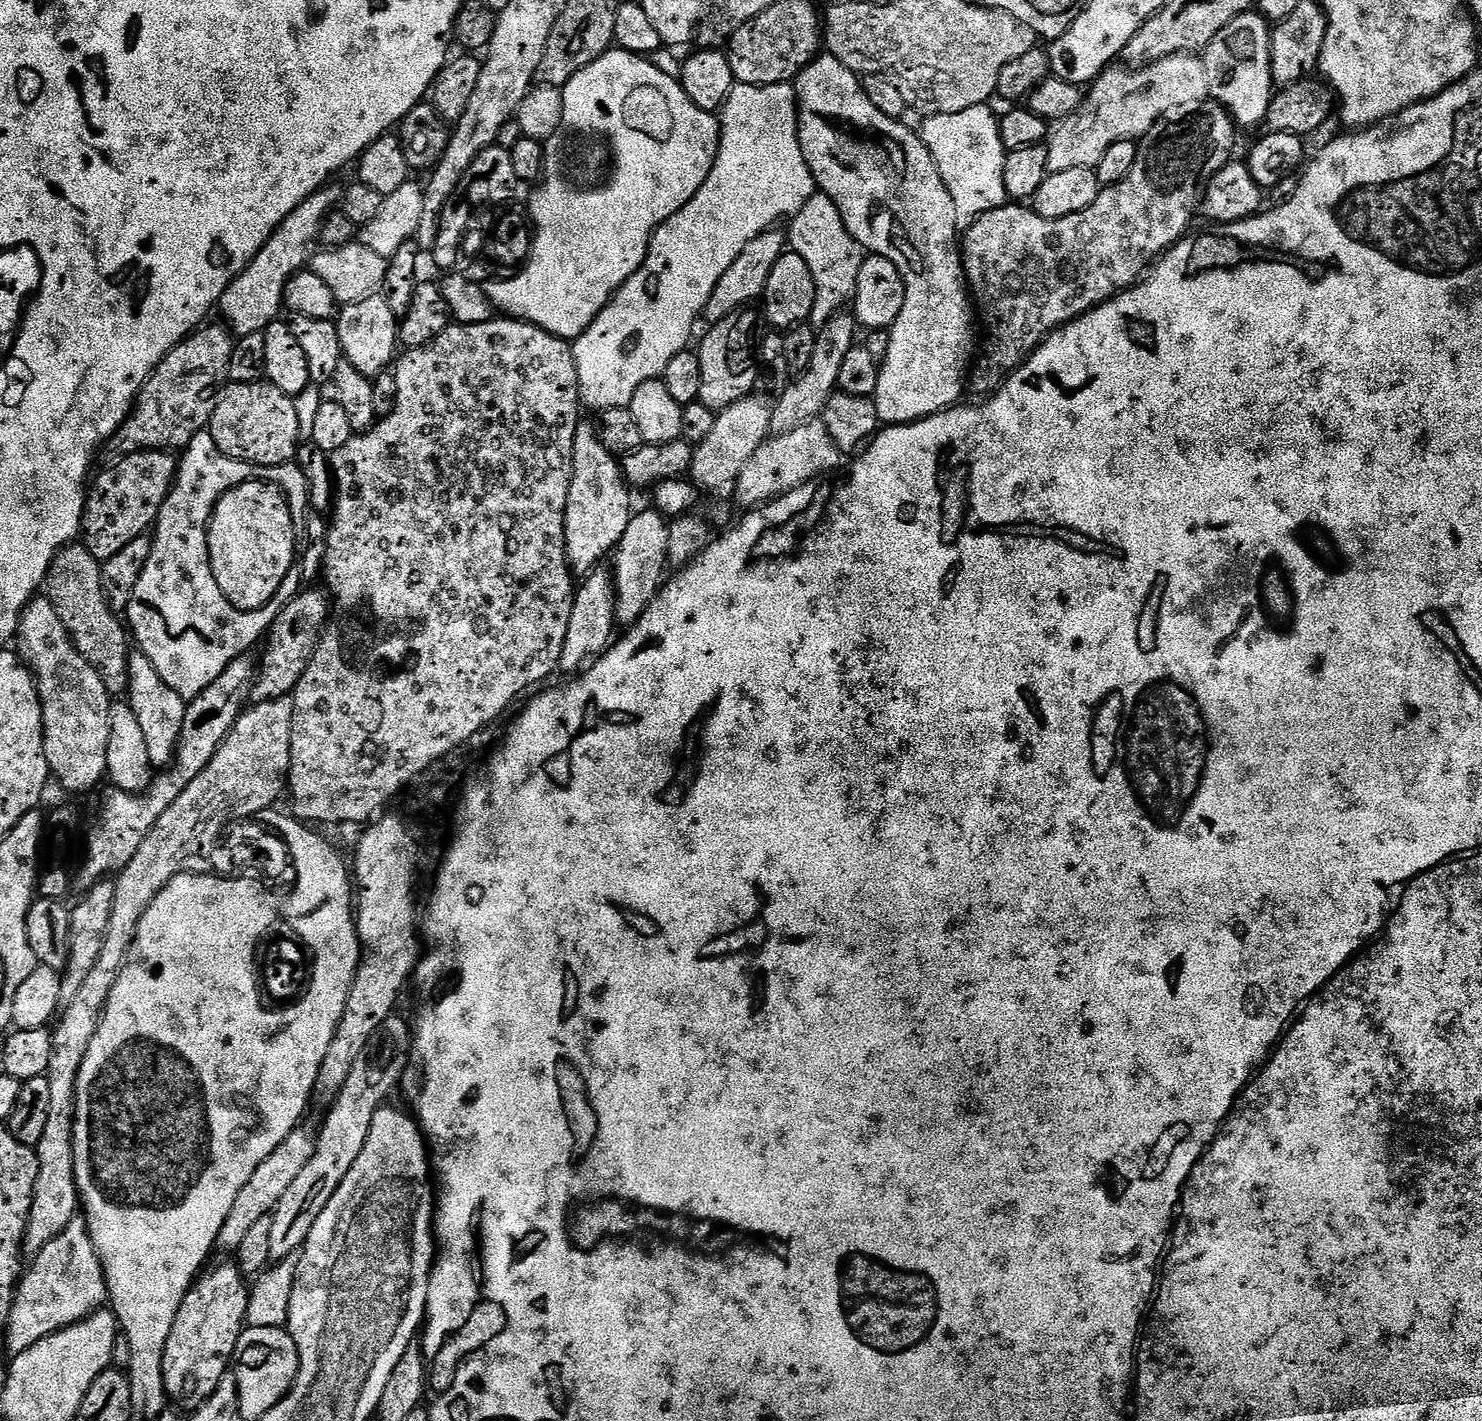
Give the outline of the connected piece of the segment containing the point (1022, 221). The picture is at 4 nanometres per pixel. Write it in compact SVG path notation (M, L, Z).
M1208 102L1196 111L1200 110L1201 112L1196 112L1193 116L1188 116L1185 120L1178 121L1177 124L1164 122L1146 133L1139 141L1136 149L1134 170L1130 170L1130 174L1126 174L1126 178L1122 182L1101 187L1098 198L1094 198L1094 202L1090 202L1090 206L1086 206L1086 210L1078 210L1078 214L1070 214L1066 218L1058 218L1057 220L1047 220L1039 216L1038 213L1033 212L1031 207L1021 206L1016 202L1009 202L998 210L990 210L986 214L982 214L978 219L973 220L971 224L967 225L965 232L968 233L965 236L963 233L962 236L964 274L971 295L974 297L974 304L978 309L979 319L980 316L984 319L984 328L992 335L992 340L996 343L990 345L985 350L984 357L981 360L979 357L971 369L970 388L971 391L973 388L977 392L977 397L987 398L991 396L1044 343L1044 339L1047 336L1051 336L1063 324L1069 324L1071 320L1077 320L1078 317L1085 316L1090 310L1094 310L1100 304L1104 304L1107 300L1112 299L1113 296L1116 296L1120 292L1125 292L1127 288L1137 283L1168 249L1189 235L1191 228L1188 227L1191 226L1192 219L1198 216L1202 208L1204 189L1212 181L1214 174L1218 174L1218 170L1222 170L1228 165L1228 161L1233 159L1235 152L1232 151L1236 148L1236 132L1238 133L1238 125L1232 119L1231 112L1227 108L1223 108L1221 104Z

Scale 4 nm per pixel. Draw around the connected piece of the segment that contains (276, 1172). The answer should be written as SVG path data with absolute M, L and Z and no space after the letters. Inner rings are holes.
M298 1126L292 1131L284 1141L250 1174L250 1182L242 1186L242 1191L238 1193L238 1198L234 1198L234 1206L230 1206L230 1214L226 1214L226 1222L222 1222L222 1230L216 1239L216 1248L219 1251L235 1254L239 1246L245 1240L245 1235L249 1233L250 1226L254 1222L261 1221L262 1218L271 1216L273 1210L278 1206L282 1194L286 1194L287 1188L294 1183L294 1178L298 1178L298 1173L302 1171L302 1166L310 1158L314 1158L314 1146L316 1145L316 1132L313 1129Z

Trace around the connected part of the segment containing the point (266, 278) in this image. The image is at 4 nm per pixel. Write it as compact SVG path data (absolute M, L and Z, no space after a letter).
M332 187L321 188L319 192L306 198L302 206L294 209L280 223L276 233L266 242L266 246L262 246L260 253L236 275L222 294L218 312L224 315L223 323L237 337L263 332L281 315L286 284L295 272L301 271L311 261L318 248L322 222L342 199L341 189Z

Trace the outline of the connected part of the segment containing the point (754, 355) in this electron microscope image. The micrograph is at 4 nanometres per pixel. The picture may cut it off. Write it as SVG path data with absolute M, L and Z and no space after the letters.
M749 306L740 309L739 312L730 314L726 318L715 321L711 325L712 328L704 336L704 341L698 347L698 355L700 357L700 365L702 366L702 390L700 391L699 403L711 408L713 412L719 413L724 408L730 407L734 402L738 402L744 396L753 395L752 388L762 376L762 369L758 363L760 354L760 341L762 339L762 331L760 332L760 320L762 324L762 316L759 311L755 312L755 307Z

